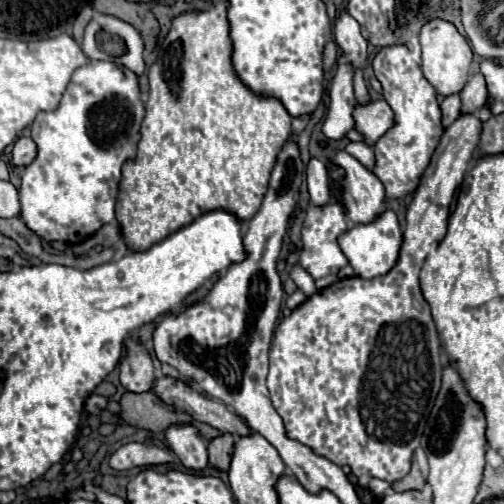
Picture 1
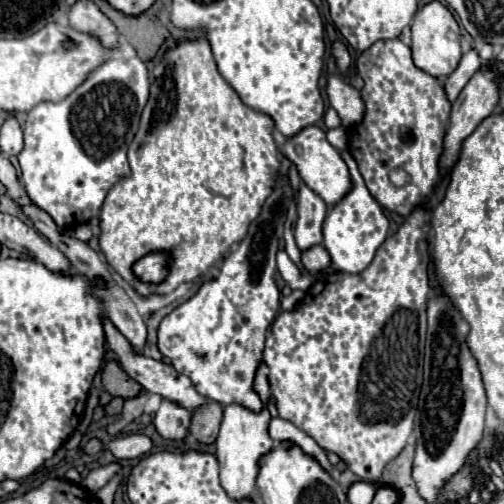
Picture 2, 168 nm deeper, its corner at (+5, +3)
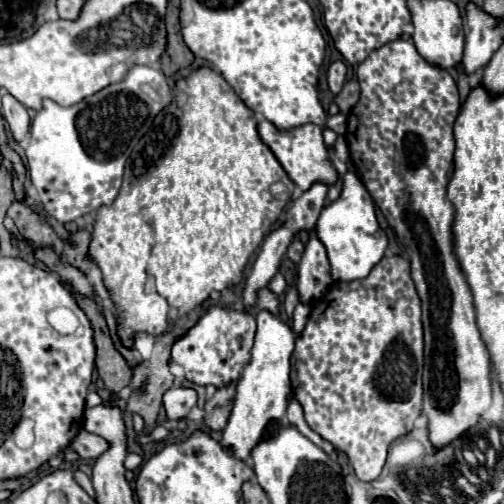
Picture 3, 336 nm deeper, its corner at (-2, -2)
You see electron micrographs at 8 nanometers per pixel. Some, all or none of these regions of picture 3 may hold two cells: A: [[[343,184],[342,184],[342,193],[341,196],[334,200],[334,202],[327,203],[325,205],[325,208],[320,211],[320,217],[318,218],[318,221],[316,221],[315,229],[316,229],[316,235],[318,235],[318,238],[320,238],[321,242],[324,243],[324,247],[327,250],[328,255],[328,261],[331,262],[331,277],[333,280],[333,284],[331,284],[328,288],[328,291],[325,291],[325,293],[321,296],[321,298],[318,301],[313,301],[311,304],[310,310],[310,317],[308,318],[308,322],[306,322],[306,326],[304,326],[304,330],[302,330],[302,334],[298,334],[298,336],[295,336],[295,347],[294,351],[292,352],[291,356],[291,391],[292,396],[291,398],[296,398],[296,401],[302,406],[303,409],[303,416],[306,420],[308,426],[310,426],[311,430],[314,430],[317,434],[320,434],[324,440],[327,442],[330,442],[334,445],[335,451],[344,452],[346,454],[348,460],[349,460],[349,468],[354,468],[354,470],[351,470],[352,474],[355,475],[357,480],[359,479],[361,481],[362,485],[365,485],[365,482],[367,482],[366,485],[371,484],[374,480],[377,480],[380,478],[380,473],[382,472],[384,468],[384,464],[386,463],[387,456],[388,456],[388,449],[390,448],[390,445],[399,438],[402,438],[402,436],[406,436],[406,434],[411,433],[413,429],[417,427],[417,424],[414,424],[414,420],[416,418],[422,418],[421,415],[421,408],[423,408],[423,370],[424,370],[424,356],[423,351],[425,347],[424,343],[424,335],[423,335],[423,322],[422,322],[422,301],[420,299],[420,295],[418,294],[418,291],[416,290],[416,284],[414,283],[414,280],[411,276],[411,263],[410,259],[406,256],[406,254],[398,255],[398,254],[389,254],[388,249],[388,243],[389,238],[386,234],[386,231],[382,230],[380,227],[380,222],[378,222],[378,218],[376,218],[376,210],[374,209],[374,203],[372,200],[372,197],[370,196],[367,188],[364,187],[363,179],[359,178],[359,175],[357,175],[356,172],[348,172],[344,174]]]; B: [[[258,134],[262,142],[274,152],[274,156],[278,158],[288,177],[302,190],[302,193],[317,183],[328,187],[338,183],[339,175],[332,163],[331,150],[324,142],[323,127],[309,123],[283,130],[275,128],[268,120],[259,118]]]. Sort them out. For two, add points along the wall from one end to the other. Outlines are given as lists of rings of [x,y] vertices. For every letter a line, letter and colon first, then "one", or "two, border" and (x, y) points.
A: two, border (388, 253), (365, 277), (333, 281)
B: one

